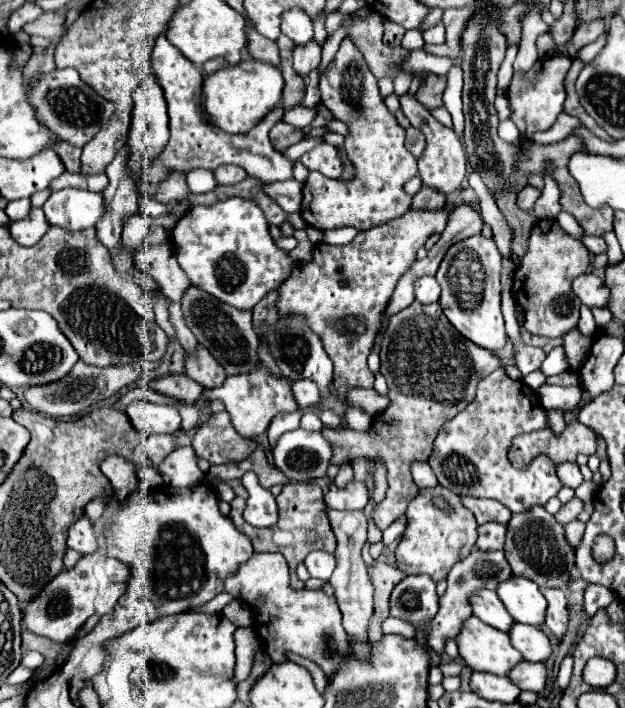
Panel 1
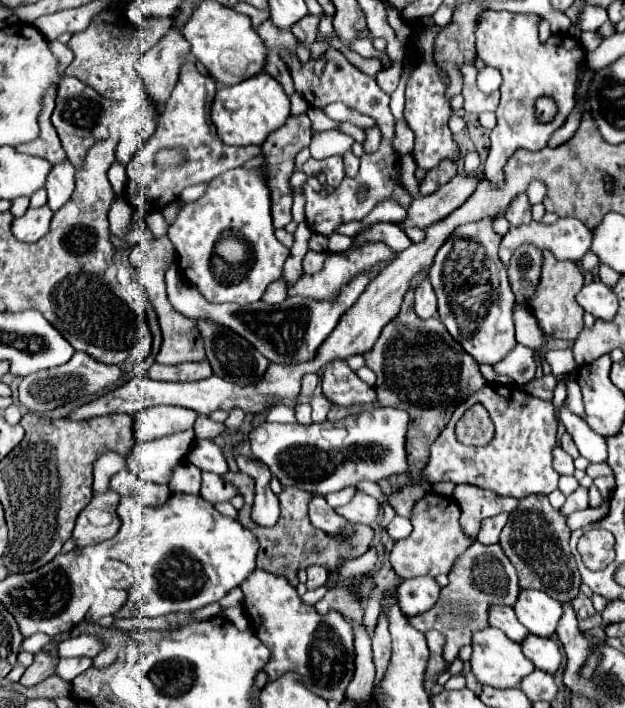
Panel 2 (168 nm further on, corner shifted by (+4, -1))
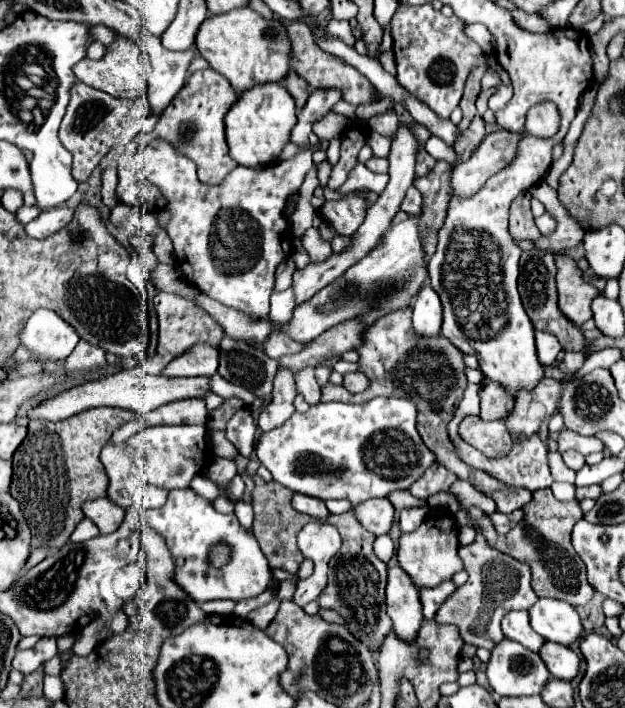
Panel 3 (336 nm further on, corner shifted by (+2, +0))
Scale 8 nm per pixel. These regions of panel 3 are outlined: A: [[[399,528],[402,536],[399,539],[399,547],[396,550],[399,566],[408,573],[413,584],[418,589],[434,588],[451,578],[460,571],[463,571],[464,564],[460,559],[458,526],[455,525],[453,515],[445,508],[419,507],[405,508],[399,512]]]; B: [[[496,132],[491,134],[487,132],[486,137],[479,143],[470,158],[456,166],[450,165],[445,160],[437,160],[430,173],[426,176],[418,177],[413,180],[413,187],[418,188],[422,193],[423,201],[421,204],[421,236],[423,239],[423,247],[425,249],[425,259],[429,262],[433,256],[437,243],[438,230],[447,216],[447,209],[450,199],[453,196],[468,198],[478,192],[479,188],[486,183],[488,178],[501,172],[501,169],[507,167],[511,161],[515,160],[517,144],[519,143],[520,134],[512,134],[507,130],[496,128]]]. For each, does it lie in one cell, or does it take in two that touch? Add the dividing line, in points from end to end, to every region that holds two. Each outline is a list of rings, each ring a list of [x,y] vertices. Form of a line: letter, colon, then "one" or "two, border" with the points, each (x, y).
A: two, border (432, 508), (417, 527), (409, 532), (402, 533)
B: two, border (453, 167), (450, 177), (450, 187), (453, 195)

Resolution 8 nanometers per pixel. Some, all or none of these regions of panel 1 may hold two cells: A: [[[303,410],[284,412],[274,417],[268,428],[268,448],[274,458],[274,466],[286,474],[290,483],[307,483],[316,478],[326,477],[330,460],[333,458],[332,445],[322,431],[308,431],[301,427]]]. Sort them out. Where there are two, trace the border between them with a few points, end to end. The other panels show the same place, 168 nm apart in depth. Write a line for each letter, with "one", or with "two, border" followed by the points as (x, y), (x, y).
A: two, border (300, 427), (286, 431), (270, 449)

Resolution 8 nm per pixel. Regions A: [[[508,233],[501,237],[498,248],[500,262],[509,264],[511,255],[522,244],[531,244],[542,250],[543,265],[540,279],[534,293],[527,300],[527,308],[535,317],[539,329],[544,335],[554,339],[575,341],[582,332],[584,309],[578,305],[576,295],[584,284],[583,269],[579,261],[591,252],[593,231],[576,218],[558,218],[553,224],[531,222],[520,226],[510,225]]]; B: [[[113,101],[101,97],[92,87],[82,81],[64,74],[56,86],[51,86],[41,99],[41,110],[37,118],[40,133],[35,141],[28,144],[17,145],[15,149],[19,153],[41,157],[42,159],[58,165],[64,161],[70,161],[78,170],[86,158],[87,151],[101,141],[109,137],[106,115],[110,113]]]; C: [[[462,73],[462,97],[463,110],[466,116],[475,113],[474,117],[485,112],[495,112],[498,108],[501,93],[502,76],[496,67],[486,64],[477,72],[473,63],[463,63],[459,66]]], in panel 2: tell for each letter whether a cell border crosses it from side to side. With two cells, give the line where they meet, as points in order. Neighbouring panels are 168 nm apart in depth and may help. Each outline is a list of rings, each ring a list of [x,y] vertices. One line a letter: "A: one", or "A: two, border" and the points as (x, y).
A: two, border (542, 250), (548, 249), (559, 259), (578, 262)
B: two, border (55, 86), (56, 92), (54, 94), (54, 106), (50, 121), (68, 160)
C: two, border (477, 72), (476, 85), (481, 90), (485, 93), (494, 90), (498, 91)

